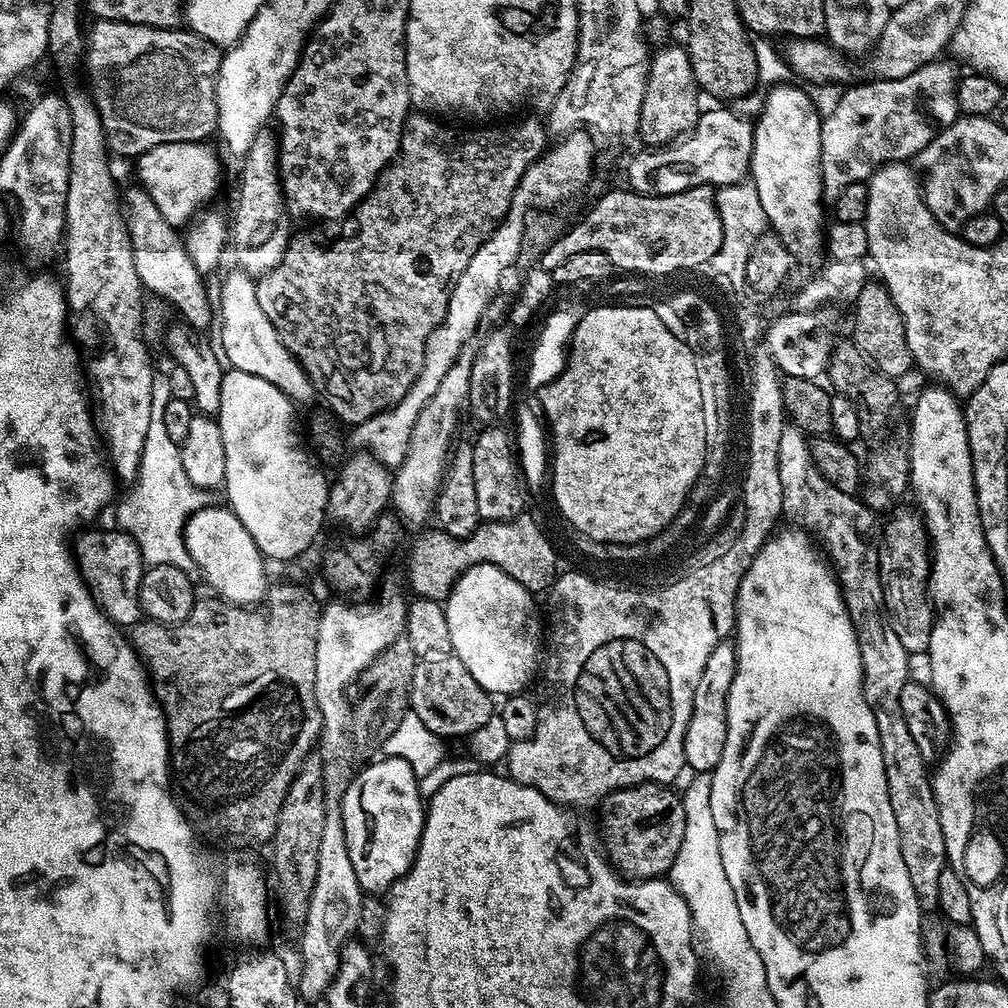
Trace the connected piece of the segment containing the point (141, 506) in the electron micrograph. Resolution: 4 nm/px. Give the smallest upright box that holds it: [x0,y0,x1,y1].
[119,375,210,574]

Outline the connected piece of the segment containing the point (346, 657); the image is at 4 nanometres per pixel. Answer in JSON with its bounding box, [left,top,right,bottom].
[298,592,406,1001]

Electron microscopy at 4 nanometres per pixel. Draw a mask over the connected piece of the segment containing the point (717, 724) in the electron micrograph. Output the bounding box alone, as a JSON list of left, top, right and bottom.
[684,642,736,773]

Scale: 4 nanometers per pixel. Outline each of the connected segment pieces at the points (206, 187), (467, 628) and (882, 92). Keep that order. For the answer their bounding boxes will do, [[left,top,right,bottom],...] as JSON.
[[135,142,220,226],[444,564,542,697],[821,58,961,202]]

